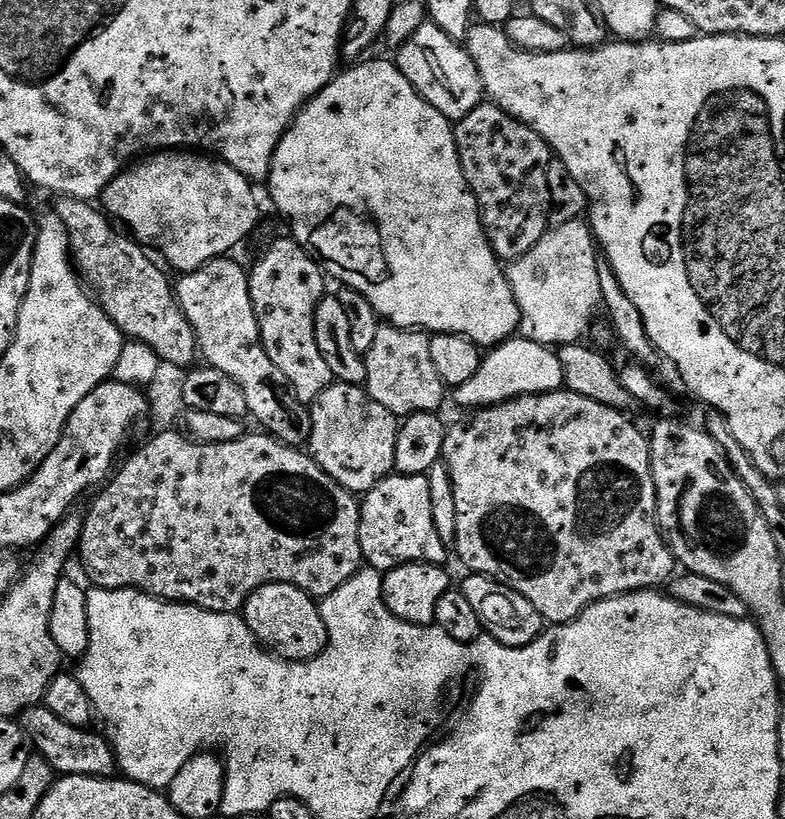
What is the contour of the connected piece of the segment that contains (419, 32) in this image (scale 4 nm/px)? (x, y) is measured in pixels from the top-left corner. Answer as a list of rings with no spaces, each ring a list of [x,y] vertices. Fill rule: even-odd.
[[[417,23],[415,34],[395,53],[394,63],[418,95],[448,120],[455,122],[466,118],[470,110],[485,103],[484,83],[478,74],[478,66],[474,66],[474,58],[461,41],[438,30],[436,24]]]

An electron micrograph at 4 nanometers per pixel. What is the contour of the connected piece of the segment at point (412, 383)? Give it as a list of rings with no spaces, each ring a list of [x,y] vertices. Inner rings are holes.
[[[381,326],[374,337],[374,346],[364,356],[366,391],[378,406],[386,406],[397,418],[419,412],[439,413],[444,404],[446,385],[438,378],[430,358],[430,339],[423,331],[395,326]]]

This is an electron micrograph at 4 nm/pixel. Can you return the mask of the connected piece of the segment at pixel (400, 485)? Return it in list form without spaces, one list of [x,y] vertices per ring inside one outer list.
[[[393,474],[385,476],[368,492],[363,493],[360,506],[360,545],[367,567],[377,568],[382,574],[403,564],[439,564],[445,563],[449,549],[438,538],[438,530],[434,527],[434,513],[430,507],[430,482],[427,475],[401,476]]]

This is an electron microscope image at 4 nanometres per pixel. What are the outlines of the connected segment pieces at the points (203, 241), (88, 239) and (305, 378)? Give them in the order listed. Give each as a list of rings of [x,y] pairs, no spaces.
[[[165,150],[145,155],[119,172],[104,188],[102,208],[109,217],[119,221],[141,245],[149,249],[157,248],[164,255],[163,263],[173,273],[176,271],[176,274],[183,274],[198,270],[211,260],[227,257],[231,248],[238,247],[255,230],[256,223],[260,220],[260,208],[256,205],[252,188],[253,181],[247,180],[238,174],[238,170],[211,155],[197,154],[192,150]]]
[[[60,198],[55,202],[55,214],[68,231],[68,251],[72,254],[73,265],[101,310],[111,318],[114,326],[118,326],[118,330],[124,333],[128,340],[137,340],[145,344],[151,352],[158,354],[158,358],[165,365],[173,364],[176,368],[187,369],[193,363],[191,360],[197,359],[198,356],[196,335],[176,300],[173,281],[168,281],[169,273],[159,263],[156,265],[147,256],[149,253],[131,235],[121,231],[95,203],[67,198]]]
[[[276,240],[248,273],[250,298],[260,327],[260,343],[270,362],[278,366],[299,404],[310,406],[332,385],[332,371],[314,342],[314,310],[326,294],[326,273],[315,258],[296,240]]]

